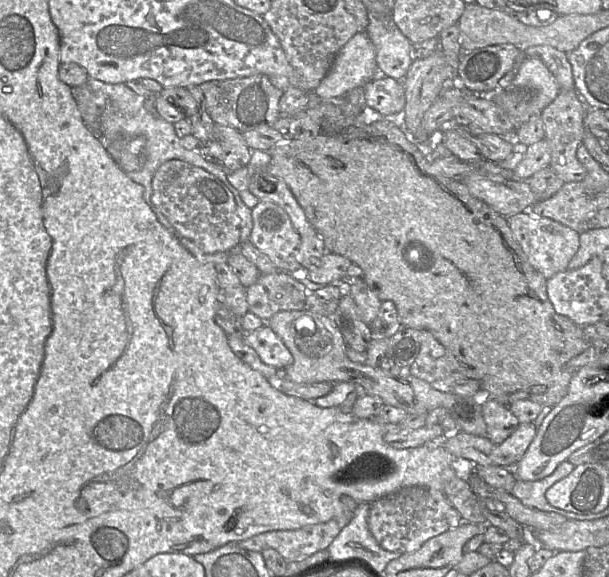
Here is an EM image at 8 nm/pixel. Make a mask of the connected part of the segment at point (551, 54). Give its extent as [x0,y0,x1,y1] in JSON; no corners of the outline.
[524,45,576,90]

